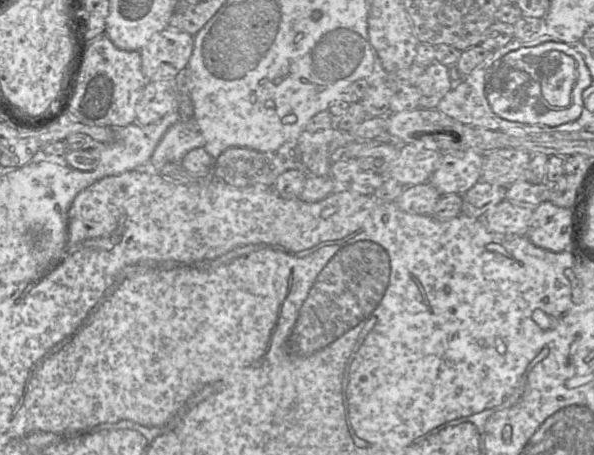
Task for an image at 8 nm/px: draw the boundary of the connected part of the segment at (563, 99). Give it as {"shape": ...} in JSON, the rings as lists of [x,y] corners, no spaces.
{"shape":[[[561,51],[543,54],[538,62],[538,79],[533,80],[536,94],[550,108],[565,108],[572,101],[578,67],[576,61]]]}

